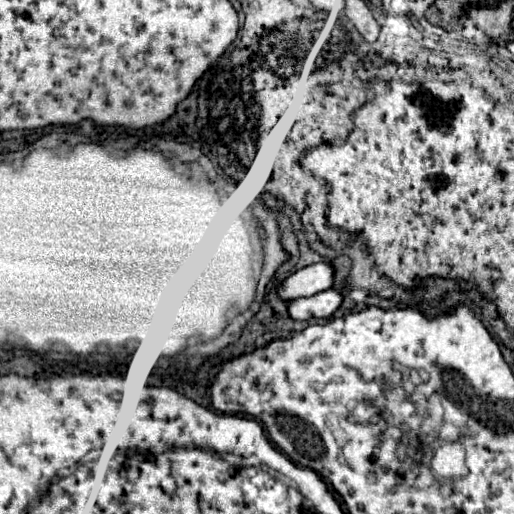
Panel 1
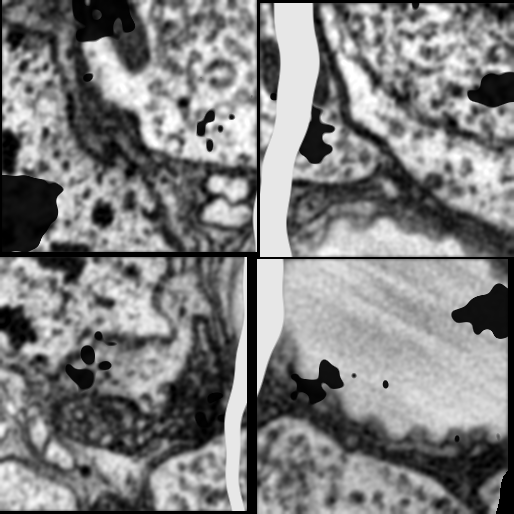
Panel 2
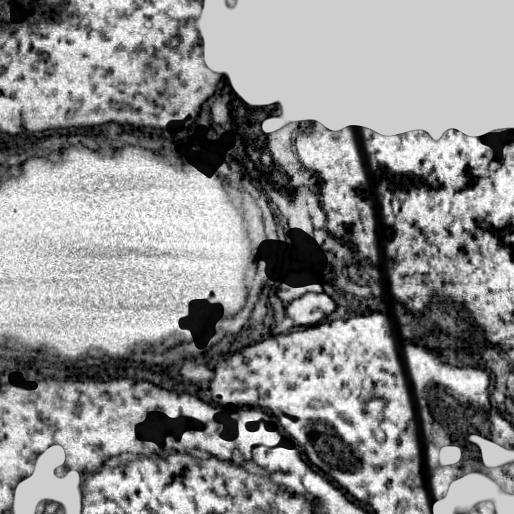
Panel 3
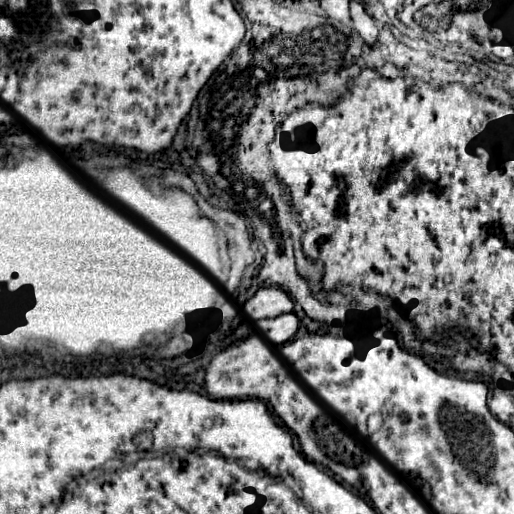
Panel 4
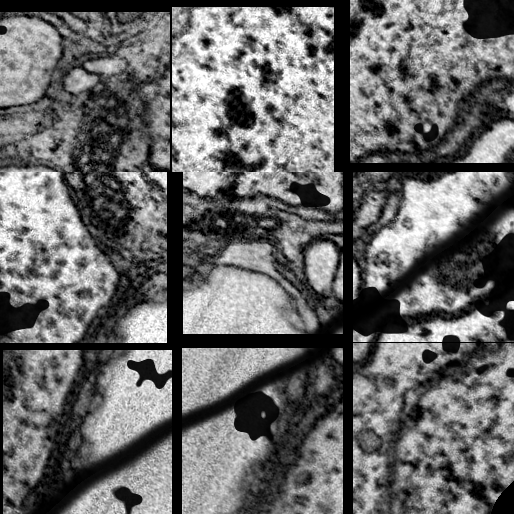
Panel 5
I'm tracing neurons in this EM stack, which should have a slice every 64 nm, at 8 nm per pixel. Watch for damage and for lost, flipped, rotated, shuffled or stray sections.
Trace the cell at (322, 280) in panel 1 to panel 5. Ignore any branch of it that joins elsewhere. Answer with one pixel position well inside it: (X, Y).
(322, 259)

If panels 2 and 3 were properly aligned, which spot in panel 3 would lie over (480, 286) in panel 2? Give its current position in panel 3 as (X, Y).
(48, 325)

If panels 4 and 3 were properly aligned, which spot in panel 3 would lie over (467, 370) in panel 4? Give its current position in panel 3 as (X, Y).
(465, 363)

